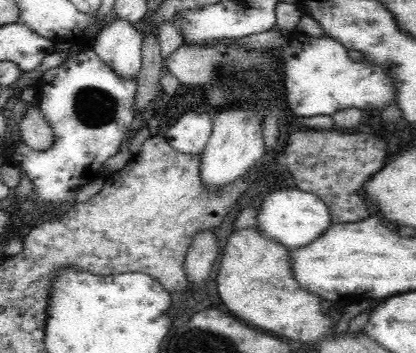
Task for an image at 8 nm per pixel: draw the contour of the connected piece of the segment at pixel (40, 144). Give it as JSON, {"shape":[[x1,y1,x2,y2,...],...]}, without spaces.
{"shape":[[36,84,22,90,22,102,28,104,28,110,24,118,18,124,18,130,22,134,22,140,28,148,36,152,44,152,54,144,54,132,50,124,42,118,40,106,38,106,38,88]]}

